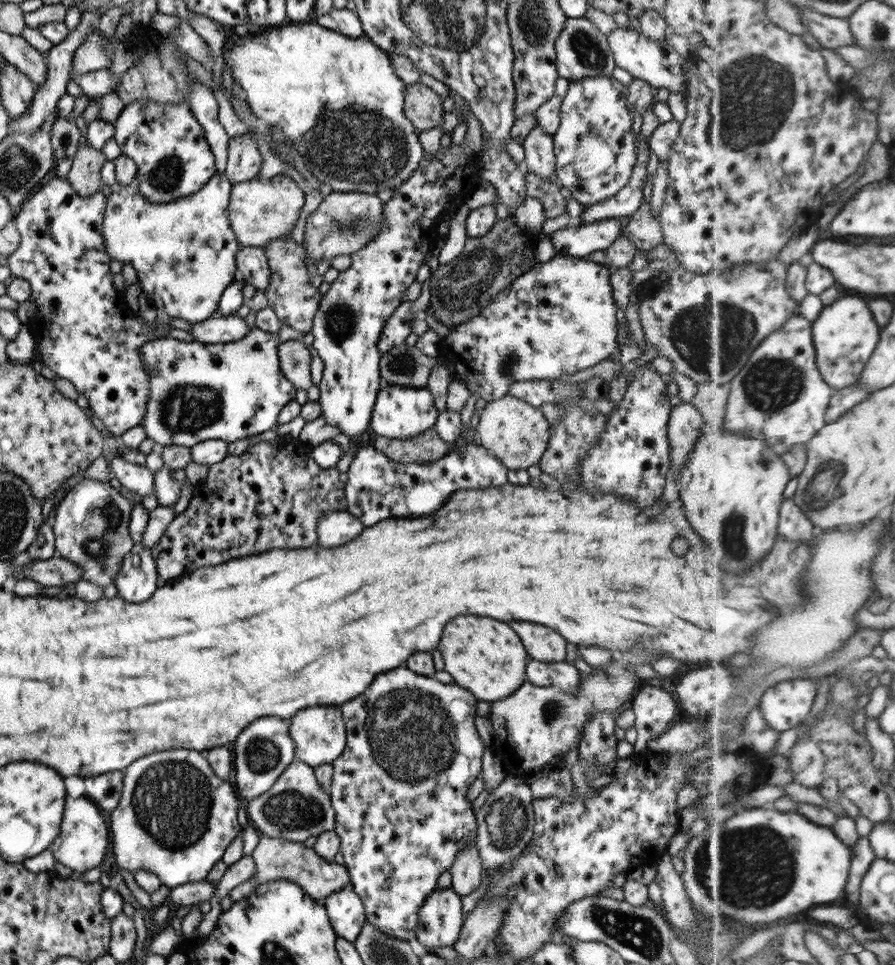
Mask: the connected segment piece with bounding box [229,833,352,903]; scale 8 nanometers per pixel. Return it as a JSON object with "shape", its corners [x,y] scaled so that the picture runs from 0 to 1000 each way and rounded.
{"shape":[[[293,863],[282,886],[286,894],[286,904],[284,909],[278,910],[279,913],[268,915],[256,924],[257,933],[260,936],[277,928],[289,916],[305,912],[317,911],[334,916],[342,926],[356,934],[372,924],[393,918],[384,896],[380,897],[373,891],[360,889],[350,879],[343,879],[337,873],[304,868]]]}

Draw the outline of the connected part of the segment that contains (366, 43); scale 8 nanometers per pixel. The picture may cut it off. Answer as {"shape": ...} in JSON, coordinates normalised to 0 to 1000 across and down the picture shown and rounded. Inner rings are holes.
{"shape":[[[351,22],[344,24],[326,23],[325,26],[320,26],[318,24],[316,28],[304,28],[298,33],[294,32],[282,37],[275,35],[273,38],[266,38],[261,33],[260,44],[259,46],[257,45],[255,37],[253,37],[248,49],[250,66],[257,69],[257,79],[259,79],[260,85],[266,85],[268,91],[273,93],[272,103],[276,106],[282,117],[286,118],[289,123],[297,125],[303,130],[304,134],[313,134],[322,149],[328,148],[333,159],[340,161],[341,172],[344,178],[347,178],[358,190],[368,191],[371,194],[371,198],[418,201],[425,197],[442,196],[451,188],[456,188],[456,183],[468,173],[469,168],[474,165],[475,156],[468,145],[468,137],[463,134],[456,122],[451,120],[450,108],[455,87],[442,77],[435,56],[421,46],[418,46],[409,36],[391,39],[379,33],[366,31]]]}

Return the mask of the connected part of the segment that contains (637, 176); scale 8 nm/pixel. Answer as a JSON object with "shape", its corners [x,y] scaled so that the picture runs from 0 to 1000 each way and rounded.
{"shape":[[[717,144],[713,149],[714,151],[711,152],[711,170],[704,188],[682,206],[654,213],[653,220],[649,222],[649,232],[656,233],[675,227],[691,227],[693,224],[704,225],[715,213],[724,179],[722,171],[726,161],[725,144]]]}

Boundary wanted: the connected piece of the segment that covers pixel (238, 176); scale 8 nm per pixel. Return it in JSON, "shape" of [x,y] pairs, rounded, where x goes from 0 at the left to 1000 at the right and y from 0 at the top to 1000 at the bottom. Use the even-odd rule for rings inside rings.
{"shape":[[[282,139],[256,143],[255,166],[251,182],[260,192],[287,185],[293,172],[293,162]]]}

